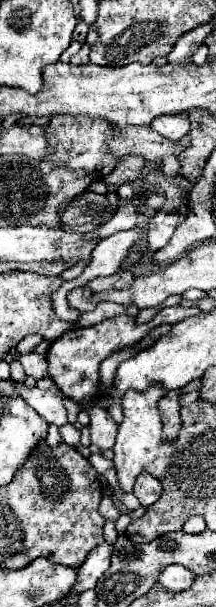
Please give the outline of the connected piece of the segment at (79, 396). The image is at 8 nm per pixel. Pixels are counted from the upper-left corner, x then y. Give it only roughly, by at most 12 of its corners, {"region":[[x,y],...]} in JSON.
{"region":[[162,308],[150,322],[114,316],[50,344],[48,374],[76,402],[96,400],[98,366],[154,326],[198,316]]}

